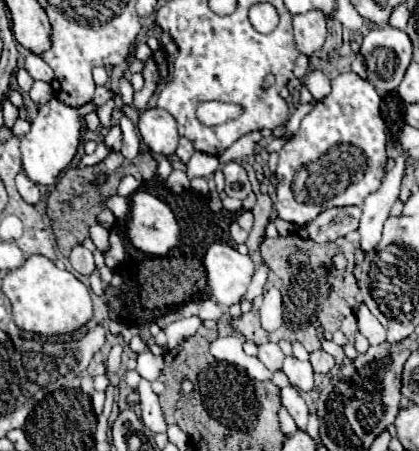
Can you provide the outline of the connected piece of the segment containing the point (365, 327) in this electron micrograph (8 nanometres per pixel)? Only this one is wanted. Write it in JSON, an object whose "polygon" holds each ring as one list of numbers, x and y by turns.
{"polygon":[[360,304,356,308,356,320,358,320,360,334,364,334,370,344,382,344,386,340,384,326,374,318,374,314,368,310,366,304]]}

